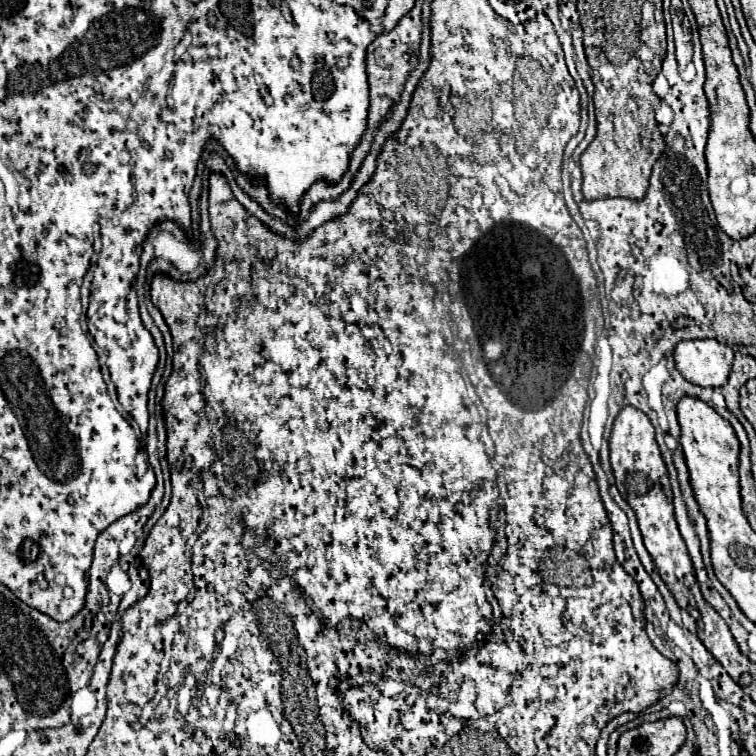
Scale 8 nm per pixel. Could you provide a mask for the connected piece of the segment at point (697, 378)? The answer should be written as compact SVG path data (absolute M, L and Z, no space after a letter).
M685 340L675 348L675 364L691 384L719 388L729 380L733 350L717 340Z

